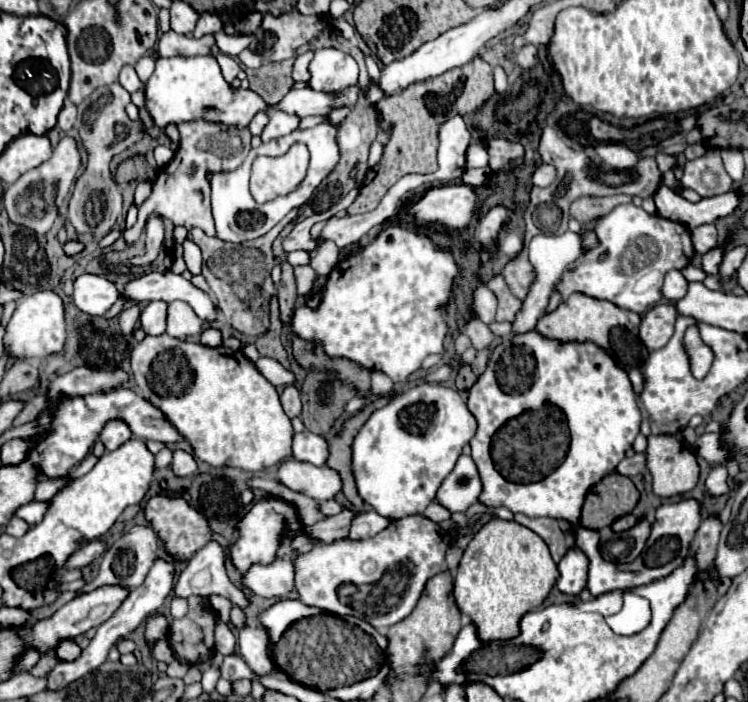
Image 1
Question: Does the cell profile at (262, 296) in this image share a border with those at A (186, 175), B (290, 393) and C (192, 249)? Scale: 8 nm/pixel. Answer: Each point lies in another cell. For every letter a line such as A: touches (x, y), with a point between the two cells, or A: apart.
A: touches (202, 230)
B: apart
C: touches (200, 253)

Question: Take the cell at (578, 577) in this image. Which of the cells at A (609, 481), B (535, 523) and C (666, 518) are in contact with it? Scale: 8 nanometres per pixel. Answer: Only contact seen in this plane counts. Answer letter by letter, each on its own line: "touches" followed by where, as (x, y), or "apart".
A: apart
B: touches (565, 553)
C: touches (586, 561)

